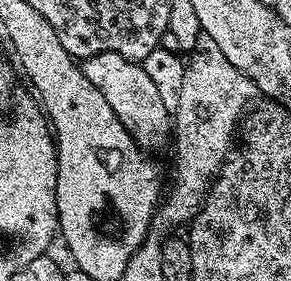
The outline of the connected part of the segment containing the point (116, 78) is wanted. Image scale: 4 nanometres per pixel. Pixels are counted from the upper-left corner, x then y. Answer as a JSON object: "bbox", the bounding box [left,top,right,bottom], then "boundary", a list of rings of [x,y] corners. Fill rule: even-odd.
{"bbox":[83,53,171,151],"boundary":[[[100,53],[84,58],[83,68],[87,79],[103,91],[103,99],[111,103],[111,111],[123,123],[123,127],[135,139],[135,143],[146,151],[161,149],[171,141],[171,112],[163,105],[162,96],[154,80],[147,75],[141,63],[127,59],[118,53]]]}

